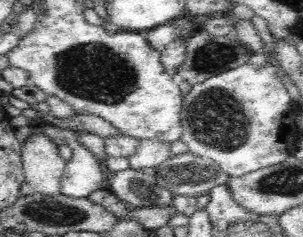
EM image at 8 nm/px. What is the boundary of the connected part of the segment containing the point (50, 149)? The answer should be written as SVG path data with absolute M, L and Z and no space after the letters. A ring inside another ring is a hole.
M32 125L32 136L23 142L21 159L25 182L34 192L58 196L67 163L59 154L58 145L42 135L42 127Z

